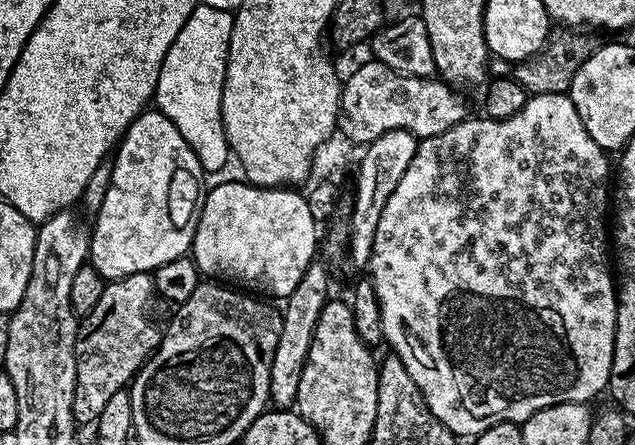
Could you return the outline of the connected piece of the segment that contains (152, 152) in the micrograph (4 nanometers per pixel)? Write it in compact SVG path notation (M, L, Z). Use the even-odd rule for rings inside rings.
M159 110L141 112L128 131L124 133L114 152L113 177L106 190L101 210L94 217L90 228L90 263L102 274L105 281L121 280L124 276L139 272L153 273L158 266L174 262L174 258L185 255L192 247L196 224L200 220L202 188L200 179L206 176L194 150L182 138L178 126Z

